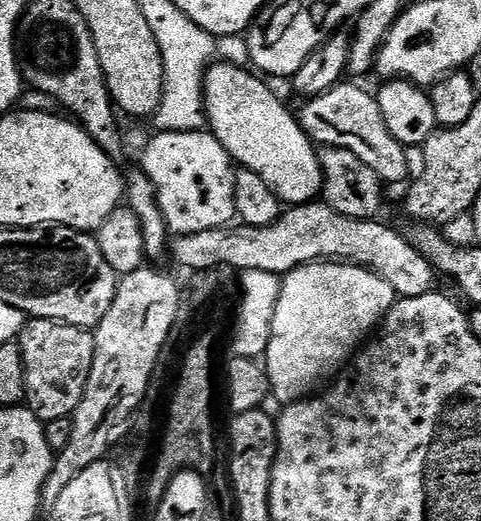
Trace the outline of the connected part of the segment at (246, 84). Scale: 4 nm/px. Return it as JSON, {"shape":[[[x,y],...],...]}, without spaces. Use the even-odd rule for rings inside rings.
{"shape":[[[220,62],[210,64],[208,72],[205,73],[205,114],[208,127],[244,171],[259,174],[259,178],[263,178],[263,182],[271,186],[271,190],[279,197],[282,205],[292,206],[316,201],[322,195],[323,189],[321,164],[317,160],[318,149],[314,141],[309,139],[305,129],[301,127],[300,119],[294,113],[292,116],[285,109],[284,102],[264,84],[266,81],[246,68]]]}

